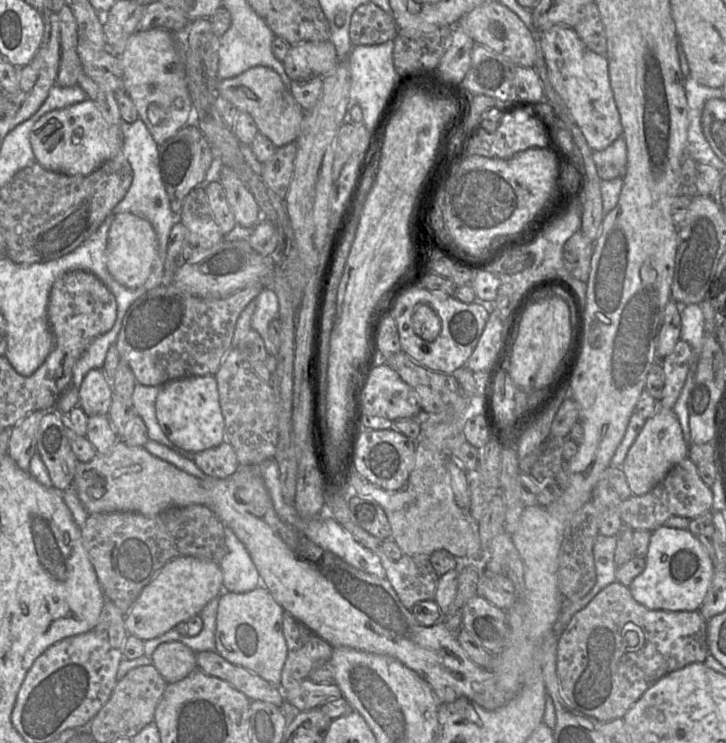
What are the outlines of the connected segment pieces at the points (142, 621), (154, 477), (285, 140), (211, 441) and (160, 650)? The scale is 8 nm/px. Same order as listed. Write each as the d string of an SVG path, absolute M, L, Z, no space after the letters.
M193 556L176 557L165 564L142 590L130 611L125 615L129 635L146 641L175 628L180 622L199 615L213 598L221 595L223 573L218 563Z
M119 440L107 454L98 454L87 463L78 463L72 485L89 514L112 512L137 512L154 517L171 507L192 504L210 506L210 495L200 478L190 475L173 464L152 455L144 447L133 447Z
M255 66L233 78L214 79L213 92L224 97L240 112L248 113L253 118L258 131L267 137L276 148L296 141L304 111L287 90L280 76L272 69Z
M214 375L184 377L167 382L157 395L155 411L160 427L179 448L198 453L225 441L224 418Z
M180 641L160 644L154 651L152 660L168 684L184 679L198 668L196 652Z

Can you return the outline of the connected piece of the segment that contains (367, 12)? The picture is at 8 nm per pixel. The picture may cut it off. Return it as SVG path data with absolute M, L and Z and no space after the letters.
M367 2L352 14L349 37L353 46L378 45L394 40L398 29L394 18L373 2Z

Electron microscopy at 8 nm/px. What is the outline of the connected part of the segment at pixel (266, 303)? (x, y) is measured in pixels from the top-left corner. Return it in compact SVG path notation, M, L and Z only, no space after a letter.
M265 287L254 299L256 308L251 318L251 327L262 337L269 356L276 356L268 335L269 323L278 318L278 299L271 287Z

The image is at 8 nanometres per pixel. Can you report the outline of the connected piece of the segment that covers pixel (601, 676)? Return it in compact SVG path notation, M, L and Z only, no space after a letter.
M614 582L603 588L583 609L576 612L558 637L556 673L563 699L575 710L599 721L623 718L630 707L644 692L668 673L681 669L691 663L704 663L709 654L706 632L707 620L698 611L650 610L639 604L631 595L627 586Z

